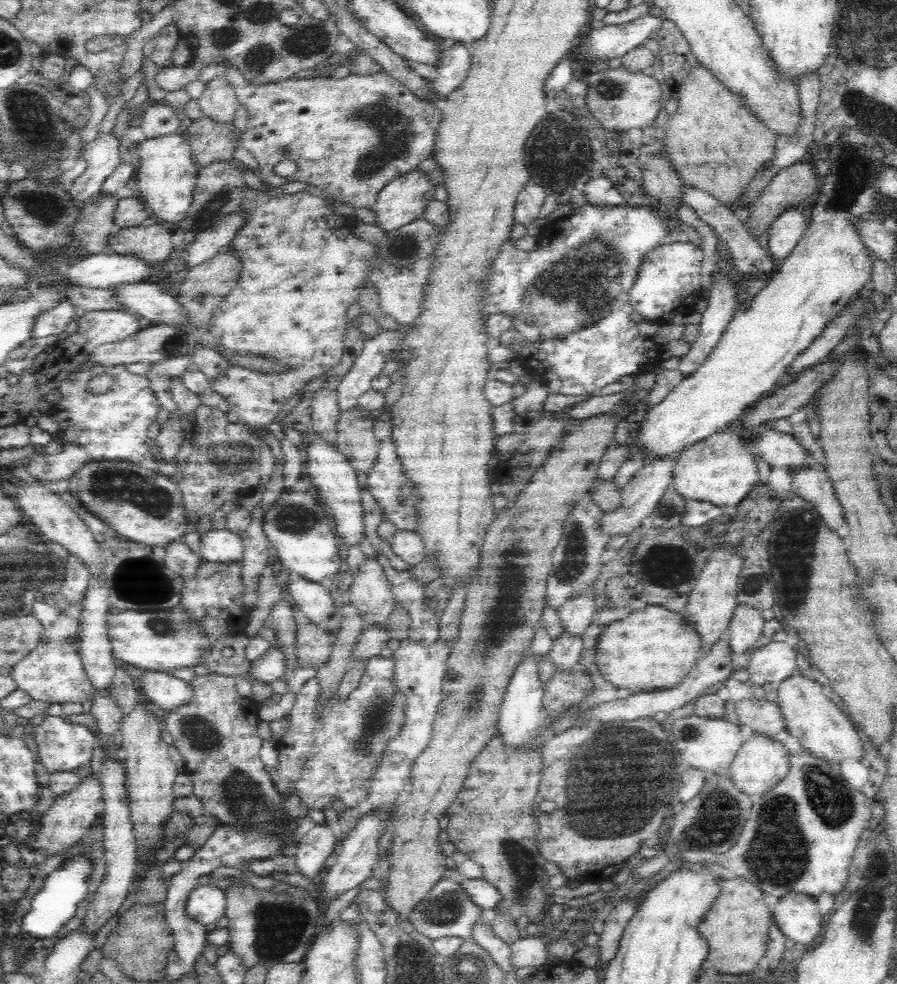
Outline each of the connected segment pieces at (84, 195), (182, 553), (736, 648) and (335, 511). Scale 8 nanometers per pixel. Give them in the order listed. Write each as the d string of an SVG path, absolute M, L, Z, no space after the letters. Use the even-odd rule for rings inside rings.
M108 132L108 134L102 134L99 138L96 138L88 147L84 147L82 155L86 161L86 168L84 172L72 183L68 190L74 205L84 205L86 202L92 200L97 196L101 190L102 182L104 179L120 164L121 159L118 152L120 147L120 138L118 134L114 132Z
M124 460L90 462L74 472L67 490L118 536L148 547L164 547L166 554L163 563L172 572L185 579L196 572L201 558L183 540L184 534L189 531L189 524L182 491L170 477Z
M737 603L729 623L731 652L740 655L753 652L754 643L761 636L765 622L762 613L752 605Z
M315 431L305 433L305 440L302 446L303 459L308 464L308 479L317 490L317 494L322 498L322 505L332 514L336 523L336 530L346 544L346 548L359 546L364 535L364 509L362 509L362 498L360 497L360 487L352 465L348 459L339 453L339 450L321 439L320 434Z

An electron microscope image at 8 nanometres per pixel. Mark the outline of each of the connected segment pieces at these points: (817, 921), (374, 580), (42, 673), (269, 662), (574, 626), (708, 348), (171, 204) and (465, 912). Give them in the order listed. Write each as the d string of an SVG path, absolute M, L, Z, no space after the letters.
M789 892L779 898L772 916L784 937L807 946L820 939L825 923L816 907L816 898L800 892Z
M367 557L347 586L350 588L352 605L357 607L364 621L364 629L388 621L395 607L394 593L378 560Z
M37 600L33 606L34 616L44 624L44 642L40 642L24 660L12 668L11 677L16 681L17 688L28 692L32 700L57 702L60 705L66 702L87 705L93 686L88 680L78 646L73 642L75 636L80 634L79 620L70 615L68 610L62 610L54 604L44 604Z
M273 640L266 654L262 654L260 658L250 661L249 671L246 676L257 680L272 684L276 680L280 680L286 671L286 659L282 649L278 646L277 640Z
M590 586L584 592L578 592L576 598L568 600L560 608L559 617L562 621L563 630L569 632L572 636L582 636L586 628L590 626L595 613L594 605L594 587Z
M730 275L716 277L706 310L701 314L700 336L691 344L690 351L681 358L679 370L684 377L691 376L710 356L722 338L728 323L737 311L738 299Z
M178 131L158 138L146 138L134 146L138 148L140 159L140 167L134 176L134 180L137 180L139 185L136 195L148 204L146 208L150 208L152 216L158 216L166 222L180 222L191 205L199 171L192 160L192 151L184 138L184 132Z
M452 871L448 872L407 916L414 930L433 942L443 937L459 937L467 939L471 936L472 926L482 915L482 909L460 887L460 881Z

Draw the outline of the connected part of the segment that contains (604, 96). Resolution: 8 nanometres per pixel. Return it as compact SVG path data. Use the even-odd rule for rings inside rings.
M636 46L628 54L620 57L620 67L616 70L608 68L598 74L590 74L588 78L588 108L592 116L606 128L614 132L624 132L630 128L645 128L656 125L658 112L664 106L664 101L660 98L660 83L653 77L644 75L642 70L648 66L655 67L655 57L652 52L642 46Z

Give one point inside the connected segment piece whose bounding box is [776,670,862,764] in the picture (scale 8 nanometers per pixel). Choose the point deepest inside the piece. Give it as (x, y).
(810, 716)

